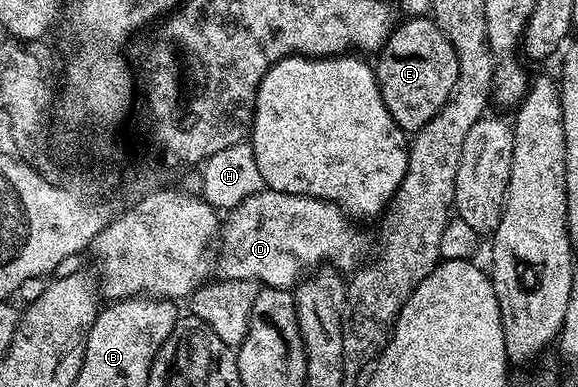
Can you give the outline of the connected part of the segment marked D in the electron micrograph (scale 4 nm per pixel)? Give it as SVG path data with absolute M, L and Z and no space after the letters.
M265 187L257 195L249 195L249 199L245 199L236 209L226 214L221 225L221 240L217 245L218 276L229 281L258 283L269 289L294 290L302 278L327 262L336 270L354 271L369 257L367 237L355 225L358 224L352 223L347 214L331 201L282 193Z

